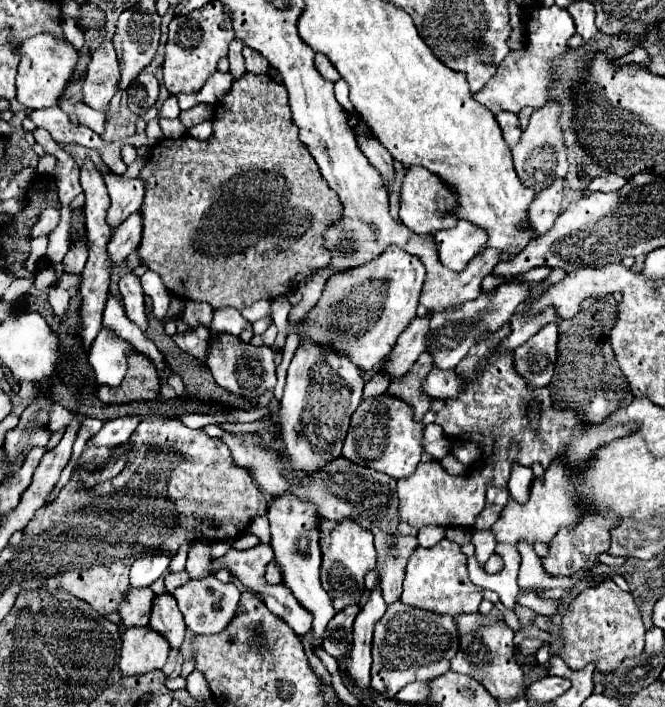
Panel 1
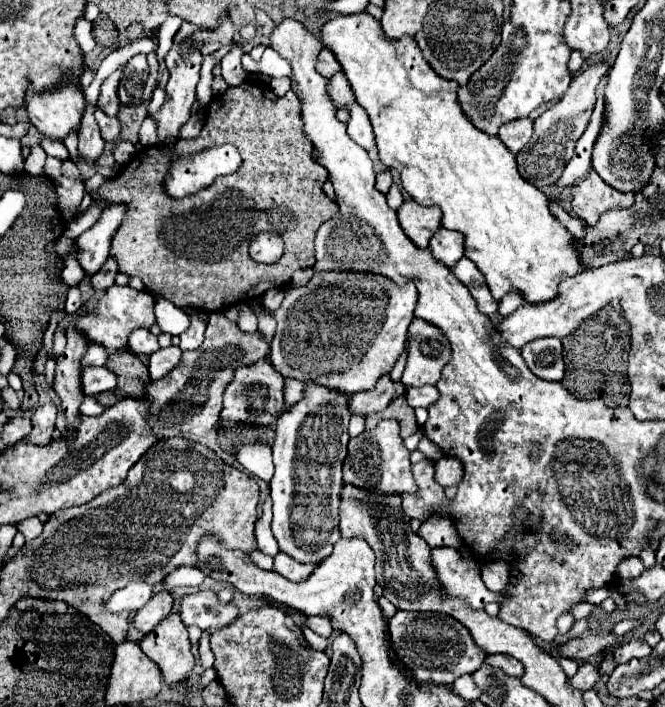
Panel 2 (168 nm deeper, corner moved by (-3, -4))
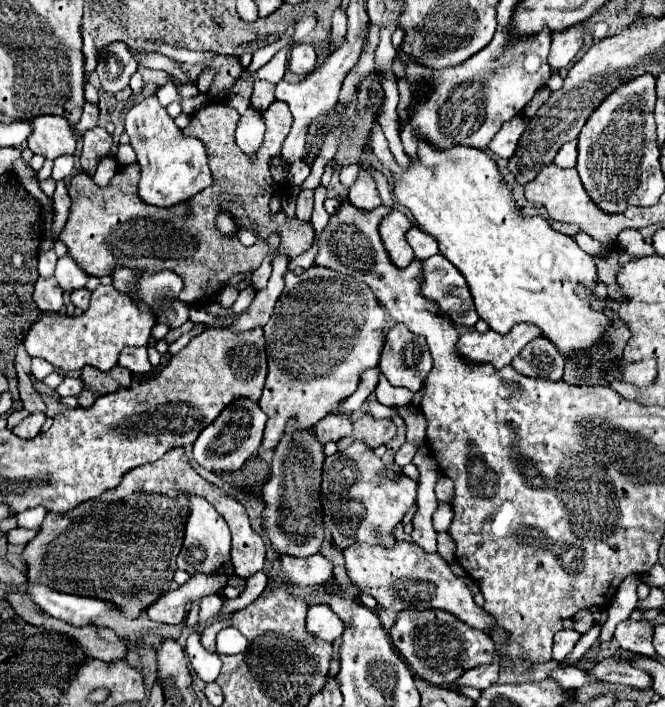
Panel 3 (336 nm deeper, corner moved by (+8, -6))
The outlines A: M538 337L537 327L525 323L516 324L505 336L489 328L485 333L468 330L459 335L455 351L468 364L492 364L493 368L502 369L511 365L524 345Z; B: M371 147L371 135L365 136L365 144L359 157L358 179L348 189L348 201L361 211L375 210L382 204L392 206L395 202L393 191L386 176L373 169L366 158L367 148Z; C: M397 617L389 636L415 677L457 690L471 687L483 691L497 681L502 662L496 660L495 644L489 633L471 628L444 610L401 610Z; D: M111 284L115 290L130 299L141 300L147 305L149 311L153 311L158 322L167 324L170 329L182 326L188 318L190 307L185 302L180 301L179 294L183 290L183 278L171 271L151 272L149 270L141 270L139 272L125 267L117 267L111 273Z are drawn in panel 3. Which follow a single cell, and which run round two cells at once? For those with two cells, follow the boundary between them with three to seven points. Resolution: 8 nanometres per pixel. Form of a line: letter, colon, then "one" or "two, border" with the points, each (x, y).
A: one
B: two, border (373, 169), (370, 173), (374, 178), (379, 198), (383, 203)
C: two, border (495, 660), (488, 664), (481, 664), (467, 669), (452, 686)
D: one

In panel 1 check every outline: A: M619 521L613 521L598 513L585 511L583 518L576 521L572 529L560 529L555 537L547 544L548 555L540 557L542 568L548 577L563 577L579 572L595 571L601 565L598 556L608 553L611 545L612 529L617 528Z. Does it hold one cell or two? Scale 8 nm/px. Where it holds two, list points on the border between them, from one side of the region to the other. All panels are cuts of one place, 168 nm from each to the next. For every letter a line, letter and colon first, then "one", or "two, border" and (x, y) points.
A: one

